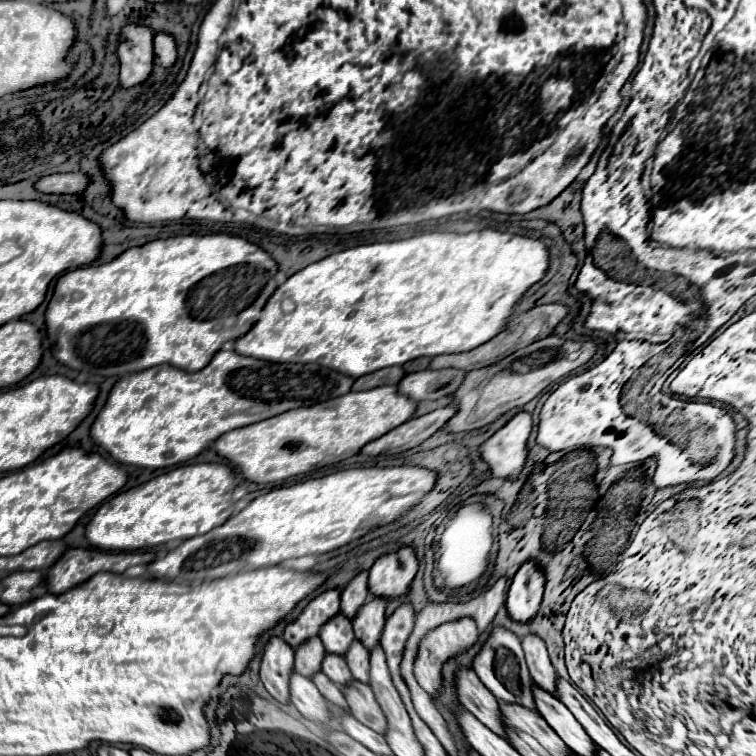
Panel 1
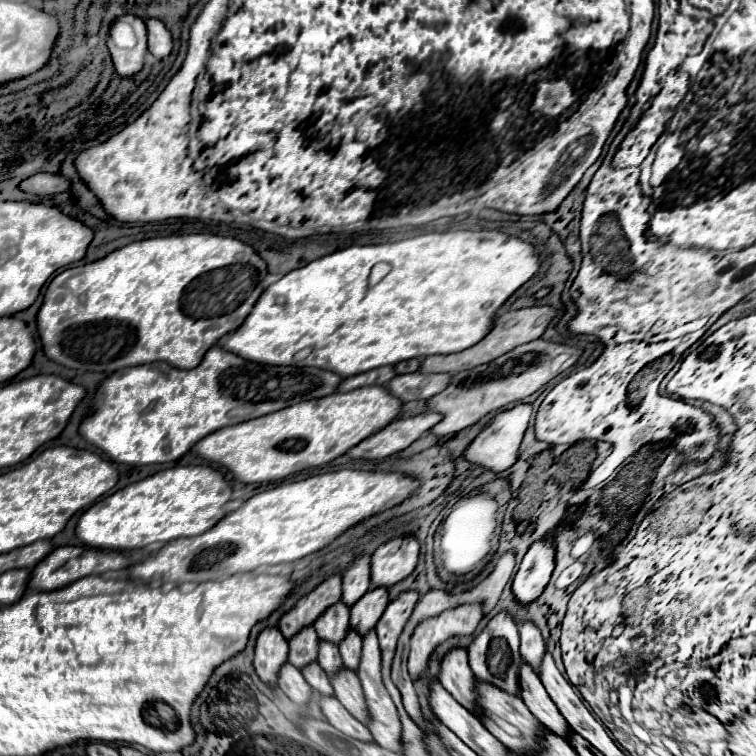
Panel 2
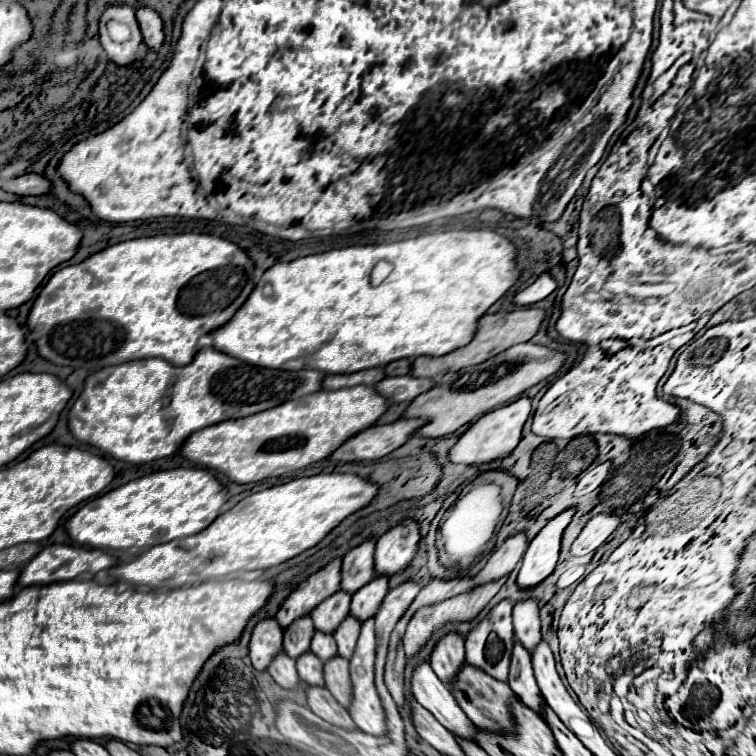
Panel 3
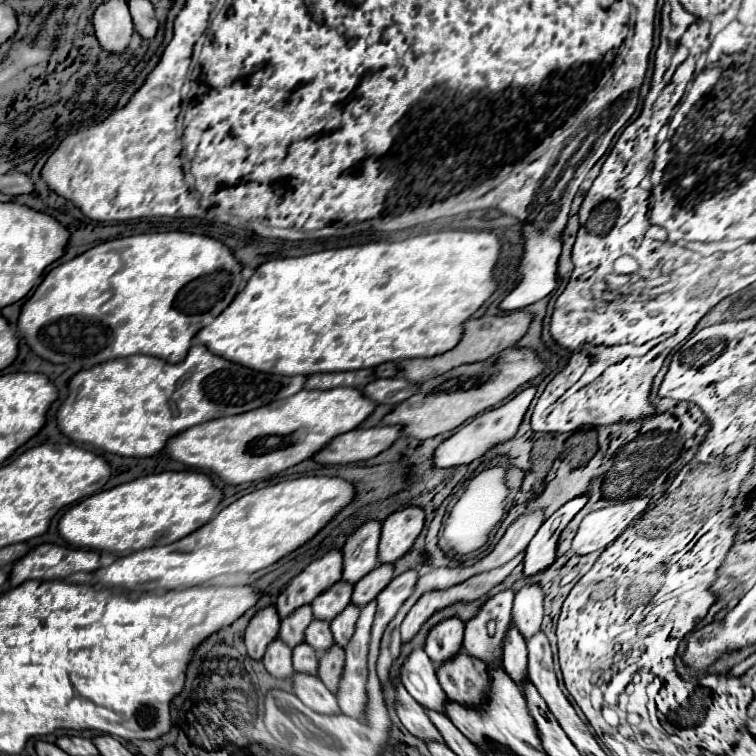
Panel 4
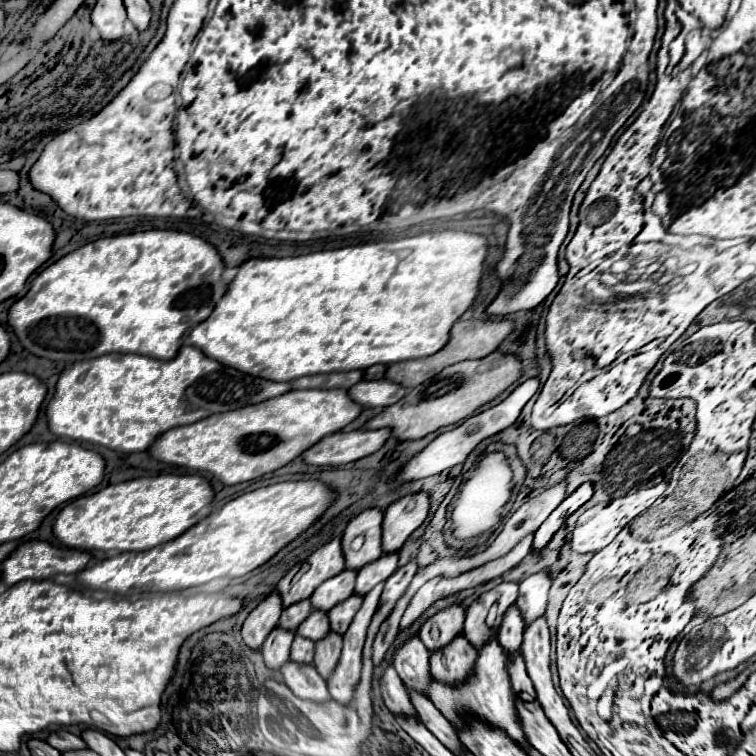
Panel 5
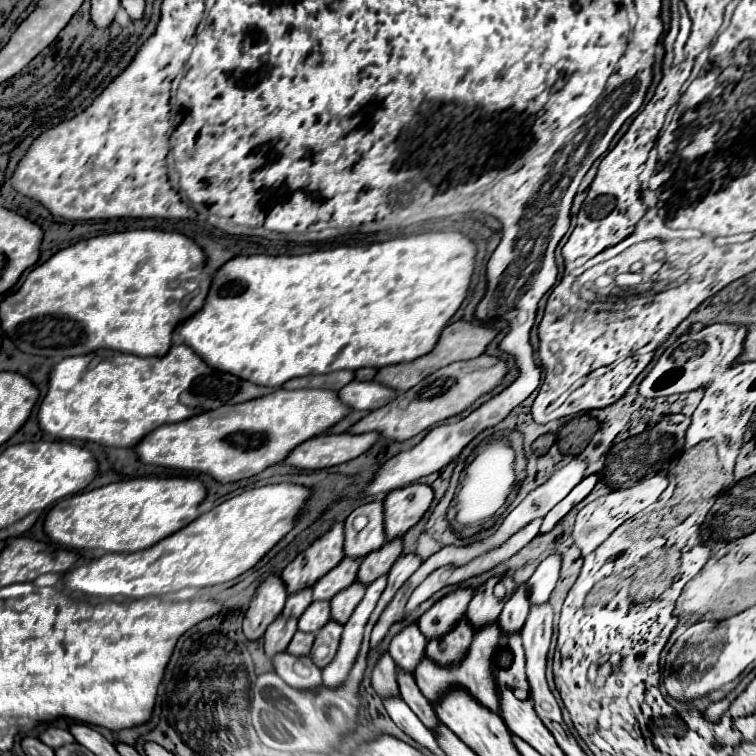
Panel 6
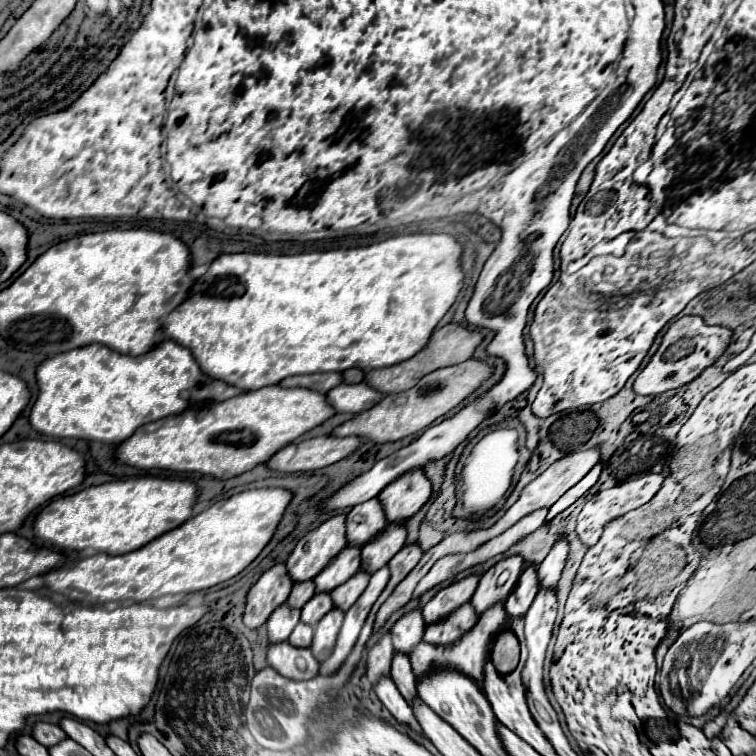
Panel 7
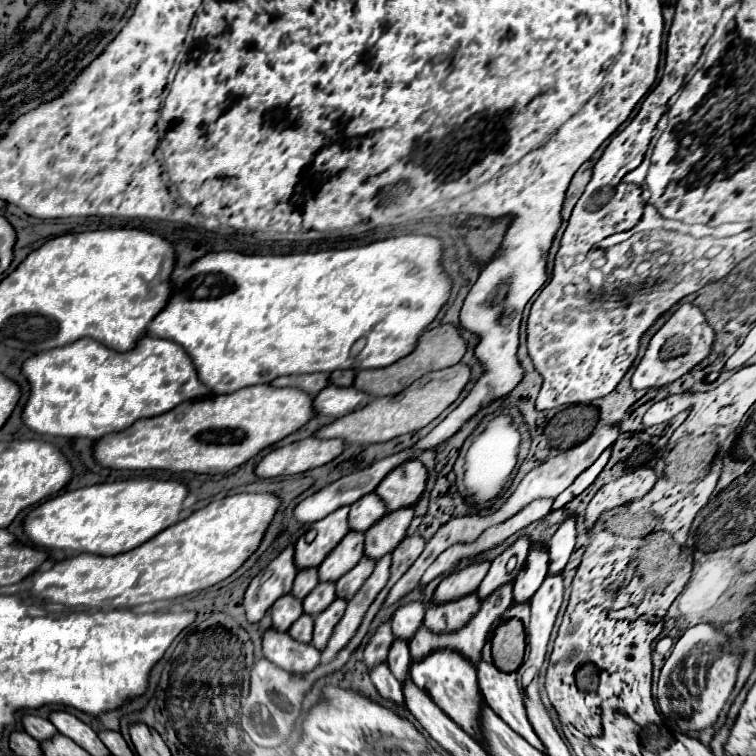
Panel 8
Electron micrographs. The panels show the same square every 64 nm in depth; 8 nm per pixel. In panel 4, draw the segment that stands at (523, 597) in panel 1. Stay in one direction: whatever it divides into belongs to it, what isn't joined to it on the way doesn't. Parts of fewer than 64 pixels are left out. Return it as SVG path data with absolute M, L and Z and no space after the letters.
M580 494L572 500L568 500L566 504L562 504L548 520L544 520L544 524L540 526L540 530L536 532L536 536L530 540L530 544L526 548L524 574L532 576L532 574L544 570L544 566L550 566L550 562L556 556L556 540L558 540L560 532L576 516L576 512L580 512L580 508L586 502L588 502L588 494Z

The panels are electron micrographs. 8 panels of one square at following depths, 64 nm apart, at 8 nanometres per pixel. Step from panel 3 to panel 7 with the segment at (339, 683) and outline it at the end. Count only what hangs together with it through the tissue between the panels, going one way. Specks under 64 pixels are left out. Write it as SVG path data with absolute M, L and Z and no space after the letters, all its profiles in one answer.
M334 606L316 626L314 626L314 640L312 640L312 650L314 656L322 662L322 658L326 658L326 654L330 654L330 646L334 646L334 638L342 626L342 618L344 612Z

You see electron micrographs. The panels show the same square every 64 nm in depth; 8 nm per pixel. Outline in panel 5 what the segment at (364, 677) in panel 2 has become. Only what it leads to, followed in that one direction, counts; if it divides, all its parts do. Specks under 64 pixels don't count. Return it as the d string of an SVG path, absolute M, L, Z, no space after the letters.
M380 582L366 594L360 610L356 612L354 620L350 622L350 626L344 634L344 648L342 648L340 660L326 680L330 696L342 704L348 704L354 696L354 686L360 678L362 646L364 646L364 638L366 638L366 628L372 620L372 614L378 608L382 588L384 588L384 582Z

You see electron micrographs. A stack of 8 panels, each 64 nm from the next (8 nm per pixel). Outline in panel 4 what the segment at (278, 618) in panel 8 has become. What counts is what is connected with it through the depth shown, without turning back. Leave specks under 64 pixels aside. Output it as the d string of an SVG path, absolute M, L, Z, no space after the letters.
M274 638L262 658L264 668L276 678L290 678L292 674L292 650L282 638Z

